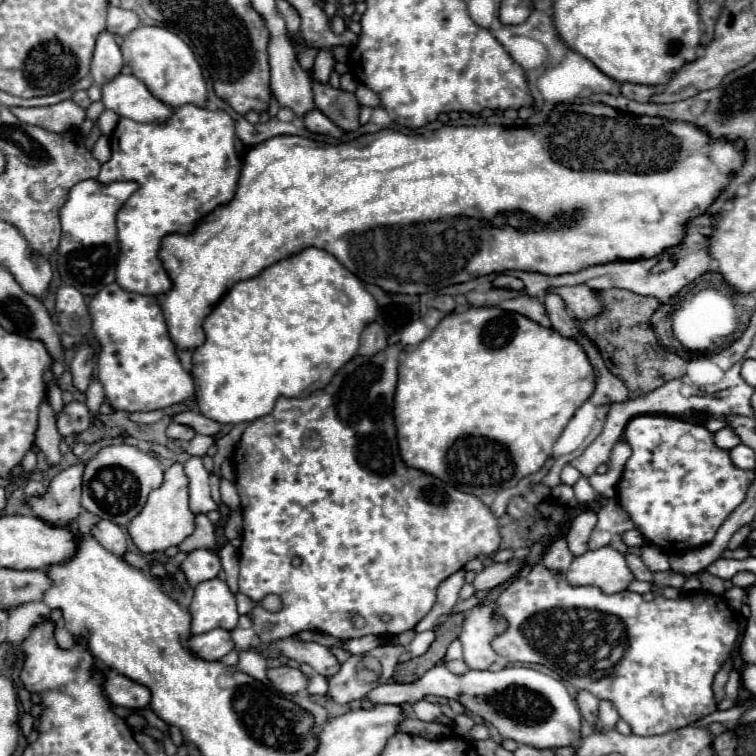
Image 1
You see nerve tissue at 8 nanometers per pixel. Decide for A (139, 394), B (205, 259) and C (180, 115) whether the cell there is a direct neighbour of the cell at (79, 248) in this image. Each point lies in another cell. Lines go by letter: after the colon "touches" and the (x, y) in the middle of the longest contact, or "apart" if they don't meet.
A: touches (101, 289)
B: apart
C: touches (116, 216)

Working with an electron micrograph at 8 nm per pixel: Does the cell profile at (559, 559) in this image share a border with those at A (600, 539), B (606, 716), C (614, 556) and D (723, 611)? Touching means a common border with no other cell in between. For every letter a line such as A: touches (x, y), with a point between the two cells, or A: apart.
A: apart
B: apart
C: touches (569, 565)
D: touches (552, 568)

